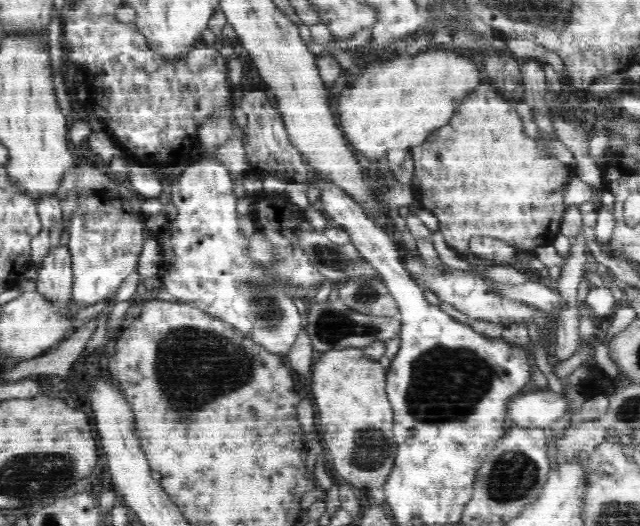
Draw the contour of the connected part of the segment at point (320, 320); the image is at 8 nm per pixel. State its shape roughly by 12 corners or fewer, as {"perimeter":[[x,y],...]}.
{"perimeter":[[339,299],[308,300],[316,354],[398,337],[399,313],[356,313]]}

